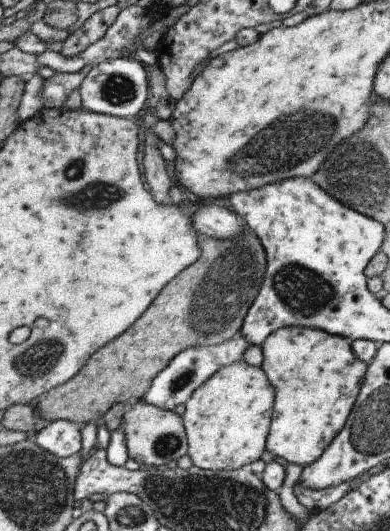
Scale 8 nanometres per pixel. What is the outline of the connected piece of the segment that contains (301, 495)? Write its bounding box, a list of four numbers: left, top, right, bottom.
[294,480,354,515]

